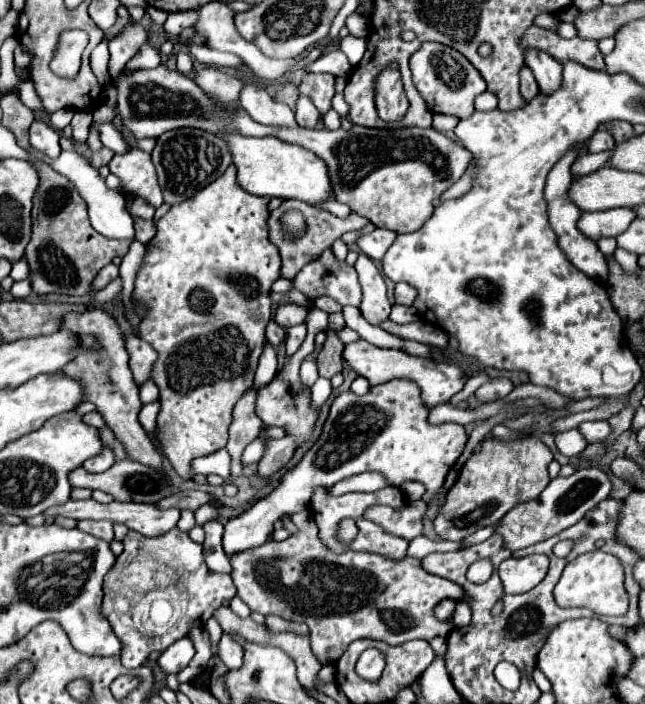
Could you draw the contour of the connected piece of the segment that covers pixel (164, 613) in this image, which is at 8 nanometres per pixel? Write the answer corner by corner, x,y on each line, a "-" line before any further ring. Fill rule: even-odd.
178,527
170,529
166,534
159,537
144,537
144,535
130,530
130,533
124,537
122,543
124,543
122,555
116,557
116,563
112,565
112,569
110,569
110,571
106,573
106,577
104,577
104,605
102,605
102,613
104,613
106,619
110,621
116,637
118,637
120,643
122,643
122,651
120,651
122,665
126,665
126,667
140,667
140,665
148,659
148,655
150,655
152,651
164,651
164,649
170,647
174,641
178,641
178,639
182,639
184,635
188,635
188,631
190,631
192,627
202,627
202,625
206,625
206,617
204,617
204,615
208,613
208,617
212,617
210,613
214,613
226,599
232,599
232,597
236,595
236,589
234,589
234,583
232,583
230,575
226,575
226,573
212,573
208,570
208,565
206,565
206,561
204,561
204,557
202,557
202,545
194,543
194,541
188,537
188,533
180,531

